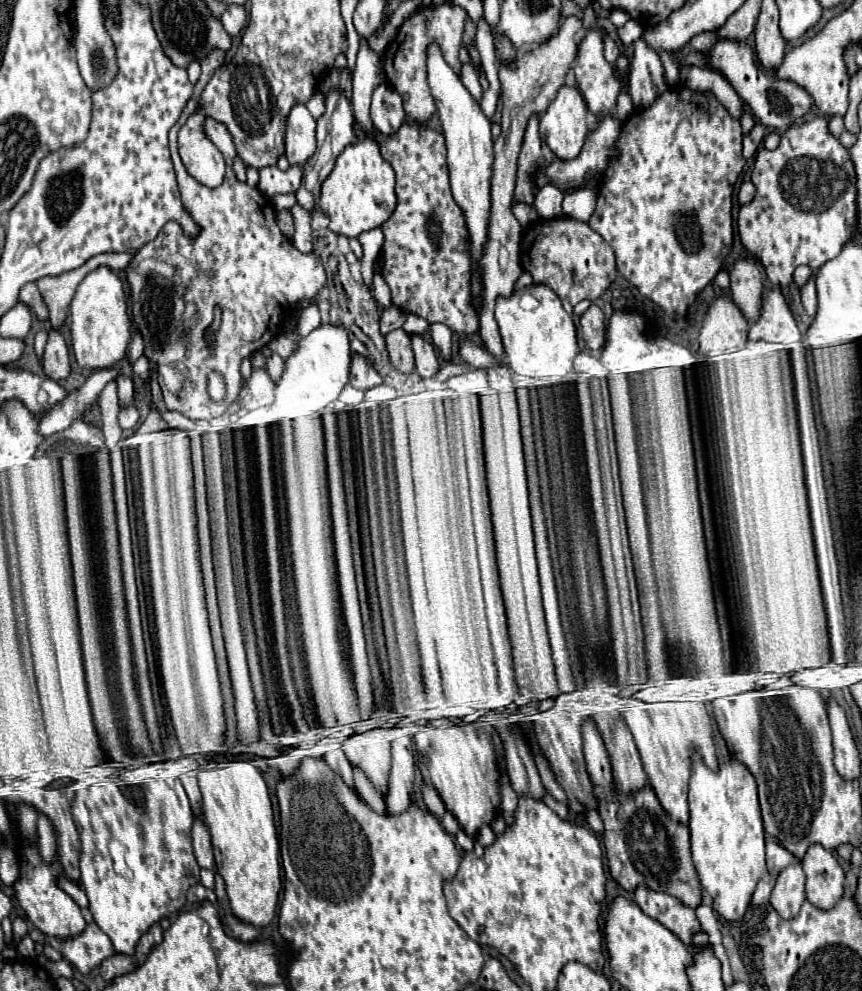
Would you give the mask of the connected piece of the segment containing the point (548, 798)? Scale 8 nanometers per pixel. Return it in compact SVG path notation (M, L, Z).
M546 793L544 795L544 803L558 815L558 817L562 817L562 819L566 819L568 817L568 807L566 807L566 803L562 803L562 801L556 801L550 793Z

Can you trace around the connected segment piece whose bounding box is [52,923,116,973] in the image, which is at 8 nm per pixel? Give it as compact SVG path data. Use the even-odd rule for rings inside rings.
M96 923L86 925L84 933L72 941L60 941L60 939L54 941L56 945L52 947L58 949L80 973L90 973L104 959L116 953L112 941Z

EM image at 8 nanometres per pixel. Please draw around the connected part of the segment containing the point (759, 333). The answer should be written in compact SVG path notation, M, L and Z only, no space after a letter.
M772 289L762 303L760 319L748 331L750 339L766 343L792 343L800 341L798 325L788 309L786 299L778 289Z

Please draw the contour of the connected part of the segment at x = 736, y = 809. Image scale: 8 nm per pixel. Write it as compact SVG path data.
M694 753L692 757L692 777L690 777L690 793L688 793L688 805L690 805L690 843L692 843L692 859L702 883L702 889L714 899L714 909L726 919L726 921L740 921L752 901L752 893L756 889L756 883L760 881L766 863L764 863L764 823L760 815L758 805L758 787L754 775L748 771L744 763L740 763L736 757L732 761L722 763L718 771L710 771L702 757Z

